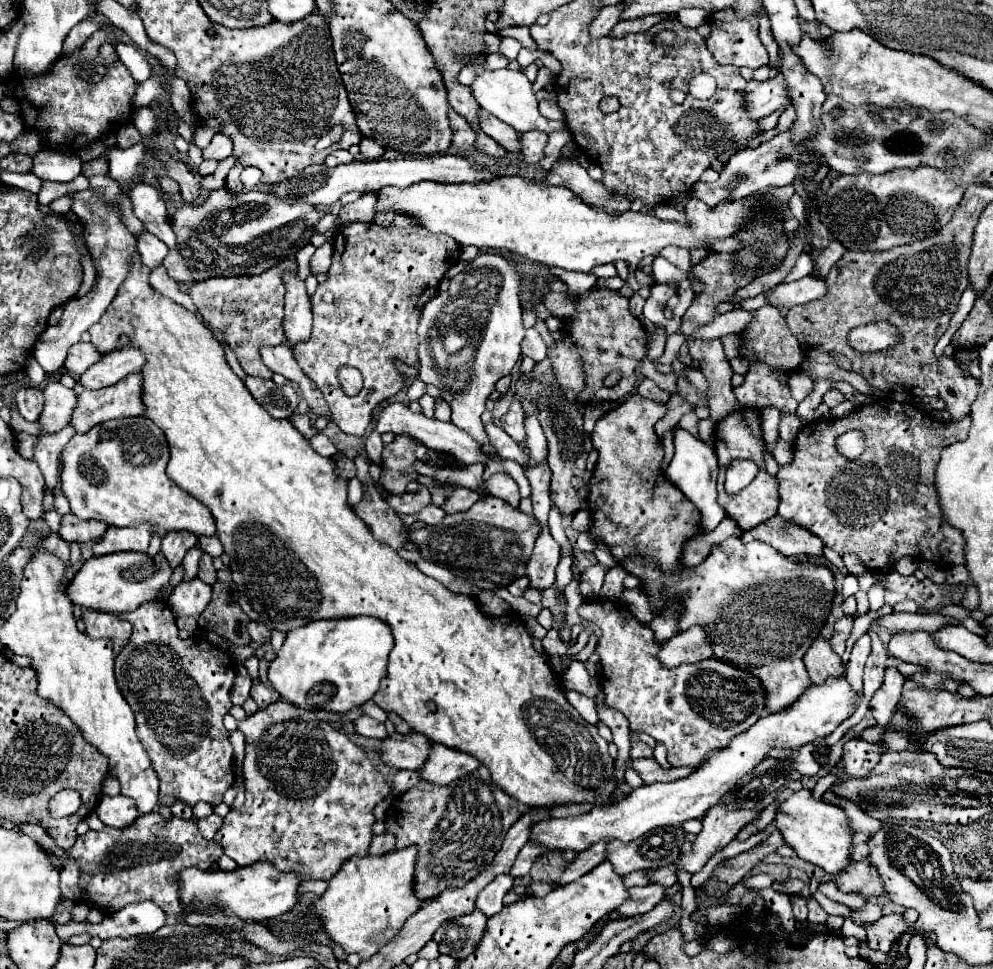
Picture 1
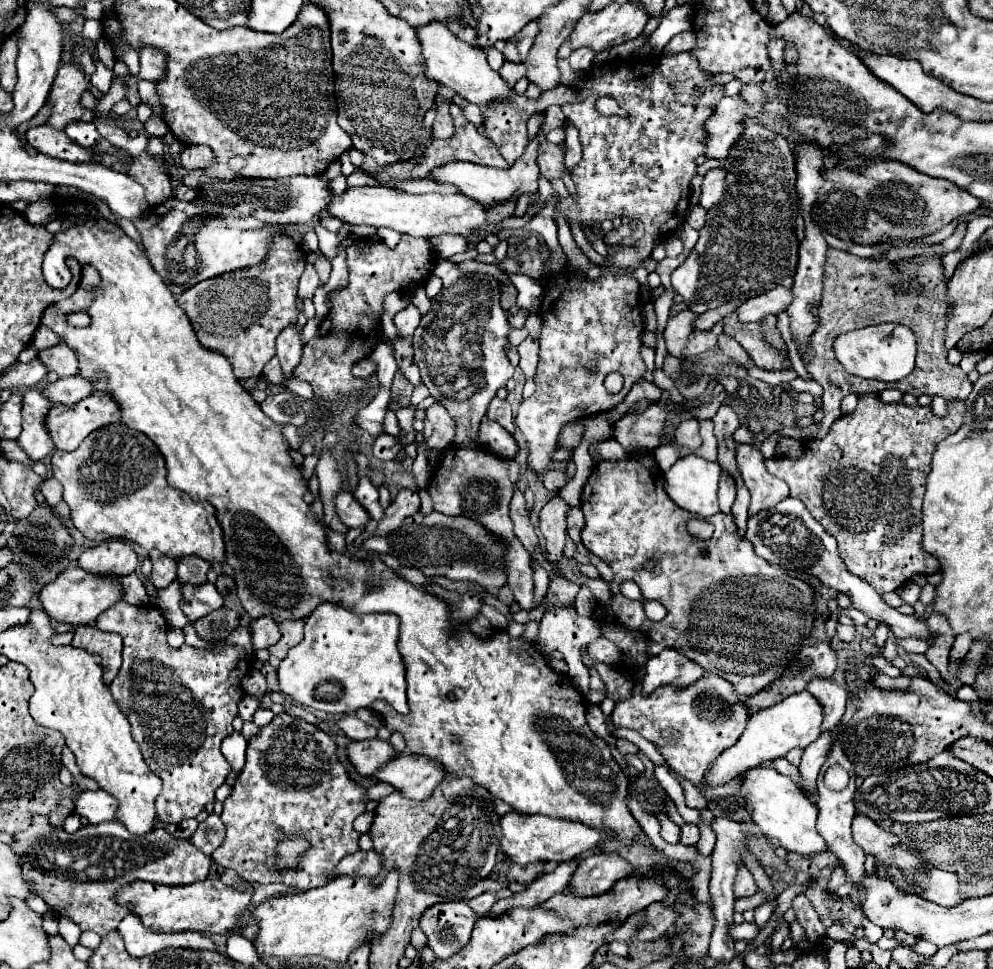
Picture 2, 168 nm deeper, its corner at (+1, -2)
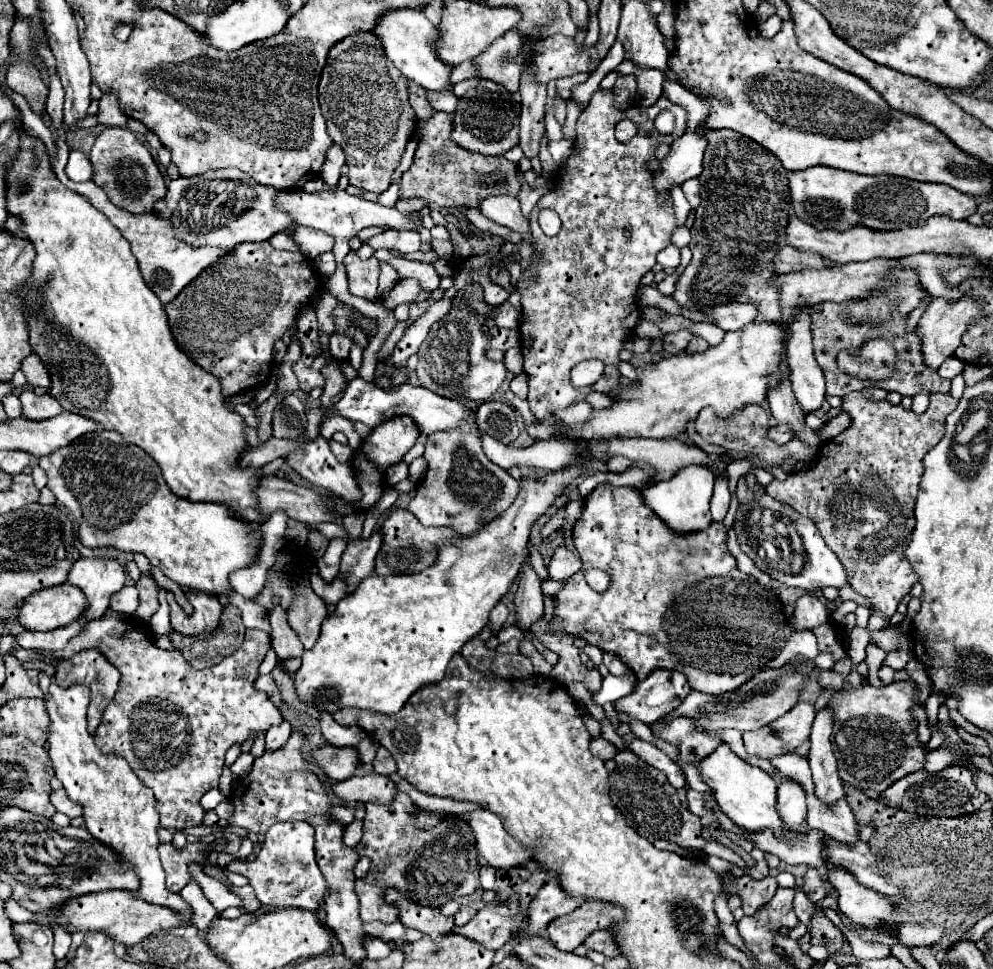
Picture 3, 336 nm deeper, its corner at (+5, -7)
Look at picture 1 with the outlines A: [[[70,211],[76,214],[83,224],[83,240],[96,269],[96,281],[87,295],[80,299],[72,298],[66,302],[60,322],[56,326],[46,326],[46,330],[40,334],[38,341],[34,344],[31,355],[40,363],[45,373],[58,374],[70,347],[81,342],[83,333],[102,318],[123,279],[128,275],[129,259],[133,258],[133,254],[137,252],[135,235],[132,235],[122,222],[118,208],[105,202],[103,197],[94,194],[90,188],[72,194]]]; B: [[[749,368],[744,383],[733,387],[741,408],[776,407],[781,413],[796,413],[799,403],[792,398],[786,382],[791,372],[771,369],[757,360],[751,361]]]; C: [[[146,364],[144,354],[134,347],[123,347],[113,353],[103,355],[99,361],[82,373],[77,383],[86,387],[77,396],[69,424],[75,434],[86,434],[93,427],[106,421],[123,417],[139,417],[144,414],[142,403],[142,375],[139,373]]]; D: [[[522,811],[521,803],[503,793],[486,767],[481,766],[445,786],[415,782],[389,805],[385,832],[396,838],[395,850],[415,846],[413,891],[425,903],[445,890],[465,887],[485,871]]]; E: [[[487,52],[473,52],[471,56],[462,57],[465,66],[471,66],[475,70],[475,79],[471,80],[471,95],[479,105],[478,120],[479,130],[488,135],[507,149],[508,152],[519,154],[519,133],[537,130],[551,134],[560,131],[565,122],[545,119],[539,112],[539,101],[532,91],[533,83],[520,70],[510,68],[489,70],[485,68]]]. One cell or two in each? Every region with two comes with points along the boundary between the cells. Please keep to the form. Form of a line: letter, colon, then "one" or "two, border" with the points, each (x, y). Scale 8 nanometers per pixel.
A: one
B: one
C: two, border (138, 373), (132, 372), (110, 386), (86, 390)
D: one
E: two, border (479, 108), (481, 107), (490, 112), (519, 132)

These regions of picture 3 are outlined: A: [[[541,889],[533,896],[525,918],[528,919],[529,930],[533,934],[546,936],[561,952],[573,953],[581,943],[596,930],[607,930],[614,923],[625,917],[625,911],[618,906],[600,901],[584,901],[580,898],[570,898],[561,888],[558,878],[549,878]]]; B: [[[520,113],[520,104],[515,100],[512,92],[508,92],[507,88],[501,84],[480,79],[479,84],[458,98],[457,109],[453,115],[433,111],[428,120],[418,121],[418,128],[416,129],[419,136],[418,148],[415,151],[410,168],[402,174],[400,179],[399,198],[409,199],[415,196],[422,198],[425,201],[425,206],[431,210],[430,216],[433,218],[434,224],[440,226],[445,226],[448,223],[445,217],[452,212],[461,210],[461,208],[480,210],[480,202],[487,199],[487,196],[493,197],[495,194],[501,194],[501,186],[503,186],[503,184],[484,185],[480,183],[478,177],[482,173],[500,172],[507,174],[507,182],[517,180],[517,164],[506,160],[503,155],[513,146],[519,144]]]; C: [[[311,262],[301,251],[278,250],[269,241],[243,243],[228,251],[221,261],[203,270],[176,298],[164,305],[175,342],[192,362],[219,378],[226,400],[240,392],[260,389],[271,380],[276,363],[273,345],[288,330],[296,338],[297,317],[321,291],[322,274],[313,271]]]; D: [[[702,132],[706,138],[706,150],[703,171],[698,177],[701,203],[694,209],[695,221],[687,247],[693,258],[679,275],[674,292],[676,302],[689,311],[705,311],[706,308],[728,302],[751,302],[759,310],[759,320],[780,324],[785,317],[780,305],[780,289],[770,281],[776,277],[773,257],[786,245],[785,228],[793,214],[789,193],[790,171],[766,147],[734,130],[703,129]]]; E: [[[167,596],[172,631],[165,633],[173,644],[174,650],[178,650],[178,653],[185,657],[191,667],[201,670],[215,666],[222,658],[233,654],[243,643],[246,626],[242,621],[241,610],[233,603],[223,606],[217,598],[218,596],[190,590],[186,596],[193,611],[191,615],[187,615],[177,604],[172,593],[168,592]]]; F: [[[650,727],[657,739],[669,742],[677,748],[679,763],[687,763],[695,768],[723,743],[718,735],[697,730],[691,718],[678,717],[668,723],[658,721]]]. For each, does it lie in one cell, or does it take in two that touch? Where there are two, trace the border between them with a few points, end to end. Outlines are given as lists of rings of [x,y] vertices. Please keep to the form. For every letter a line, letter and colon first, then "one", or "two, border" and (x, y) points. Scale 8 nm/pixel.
A: two, border (584, 901), (568, 913), (555, 917), (545, 927), (545, 935)
B: two, border (450, 115), (452, 127), (449, 137), (455, 144), (485, 155), (502, 156)
C: one
D: one
E: two, border (224, 606), (217, 625), (210, 632), (183, 635), (174, 630), (172, 631)
F: one

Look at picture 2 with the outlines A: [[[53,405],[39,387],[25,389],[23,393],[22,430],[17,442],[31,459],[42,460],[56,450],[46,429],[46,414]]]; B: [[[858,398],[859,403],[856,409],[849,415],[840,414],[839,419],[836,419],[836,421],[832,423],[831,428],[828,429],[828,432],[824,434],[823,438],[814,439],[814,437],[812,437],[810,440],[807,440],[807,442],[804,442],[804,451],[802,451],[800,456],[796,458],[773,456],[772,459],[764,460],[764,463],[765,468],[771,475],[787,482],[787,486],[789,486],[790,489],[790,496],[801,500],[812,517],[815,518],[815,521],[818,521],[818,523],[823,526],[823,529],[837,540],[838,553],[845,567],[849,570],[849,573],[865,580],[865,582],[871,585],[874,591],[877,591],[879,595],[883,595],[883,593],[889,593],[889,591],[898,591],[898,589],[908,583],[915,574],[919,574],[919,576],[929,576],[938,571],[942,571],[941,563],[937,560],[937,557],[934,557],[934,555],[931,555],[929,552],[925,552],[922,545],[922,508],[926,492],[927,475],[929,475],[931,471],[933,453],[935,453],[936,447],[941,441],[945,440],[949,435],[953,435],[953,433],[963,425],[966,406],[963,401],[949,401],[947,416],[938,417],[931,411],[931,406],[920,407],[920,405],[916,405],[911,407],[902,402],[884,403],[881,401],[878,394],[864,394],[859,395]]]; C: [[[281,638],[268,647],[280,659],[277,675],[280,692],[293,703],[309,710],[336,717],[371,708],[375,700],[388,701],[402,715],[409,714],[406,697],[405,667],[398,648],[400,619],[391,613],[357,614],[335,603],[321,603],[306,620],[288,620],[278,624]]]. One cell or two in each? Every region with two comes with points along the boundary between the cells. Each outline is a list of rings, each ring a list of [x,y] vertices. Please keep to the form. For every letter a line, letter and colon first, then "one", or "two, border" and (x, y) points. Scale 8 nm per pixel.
A: one
B: one
C: two, border (305, 620), (301, 639), (281, 660)

